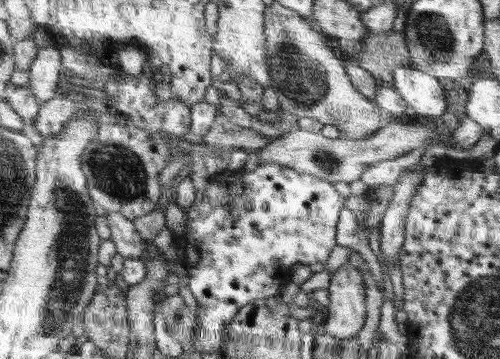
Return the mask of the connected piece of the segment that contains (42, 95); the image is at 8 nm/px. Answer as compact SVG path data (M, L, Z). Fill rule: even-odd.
M52 46L39 49L37 58L28 69L30 80L26 87L32 89L40 104L57 97L56 89L62 70L58 49Z

